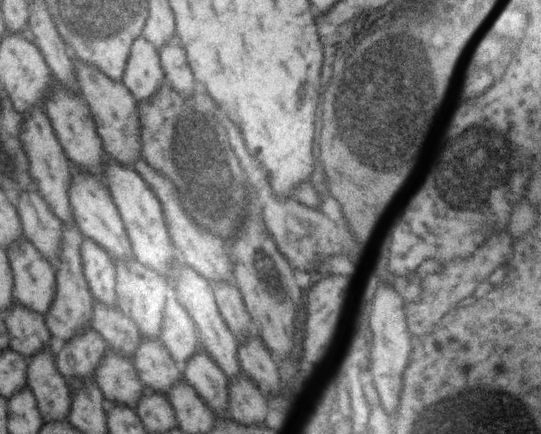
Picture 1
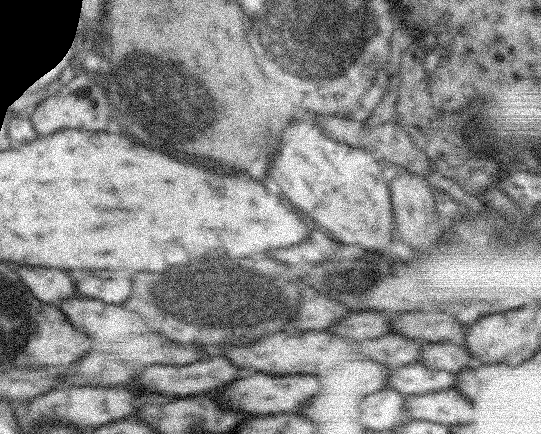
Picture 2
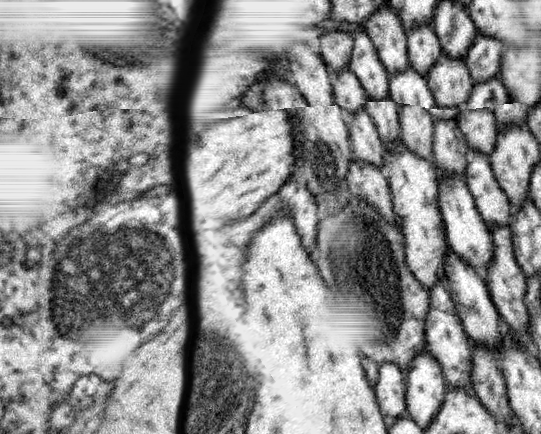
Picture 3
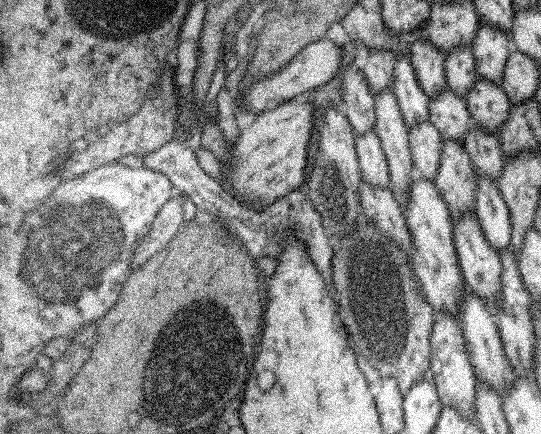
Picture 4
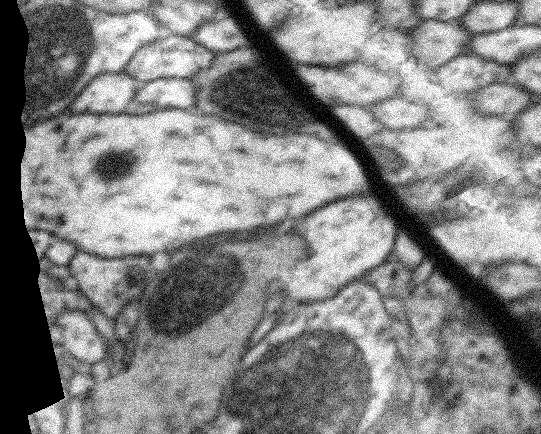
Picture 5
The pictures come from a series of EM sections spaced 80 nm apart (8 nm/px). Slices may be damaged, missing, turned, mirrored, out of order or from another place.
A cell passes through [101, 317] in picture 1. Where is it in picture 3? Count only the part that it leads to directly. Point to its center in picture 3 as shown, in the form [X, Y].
[478, 123]

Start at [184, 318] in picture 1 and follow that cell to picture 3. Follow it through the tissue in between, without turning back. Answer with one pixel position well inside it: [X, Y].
[417, 125]

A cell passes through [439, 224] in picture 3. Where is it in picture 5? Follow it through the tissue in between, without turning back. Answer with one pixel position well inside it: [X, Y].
[352, 83]

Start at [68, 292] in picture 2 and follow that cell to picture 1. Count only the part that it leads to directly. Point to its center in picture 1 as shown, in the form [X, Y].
[160, 28]

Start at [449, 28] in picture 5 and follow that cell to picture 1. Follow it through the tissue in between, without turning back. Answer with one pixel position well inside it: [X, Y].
[154, 367]

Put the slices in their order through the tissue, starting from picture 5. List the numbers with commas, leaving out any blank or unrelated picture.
5, 2, 3, 4, 1

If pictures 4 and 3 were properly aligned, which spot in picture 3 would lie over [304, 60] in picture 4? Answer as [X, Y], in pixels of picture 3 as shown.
[246, 56]

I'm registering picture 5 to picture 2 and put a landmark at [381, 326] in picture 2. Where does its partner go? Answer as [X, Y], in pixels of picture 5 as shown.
[399, 110]

